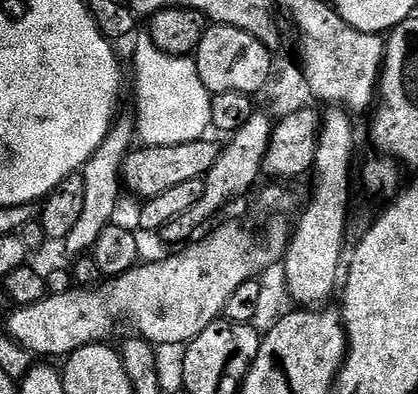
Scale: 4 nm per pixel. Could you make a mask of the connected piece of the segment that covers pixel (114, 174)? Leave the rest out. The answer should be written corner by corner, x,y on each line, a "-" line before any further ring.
115,119
114,127
104,138
100,150
92,154
92,158
82,168
81,175
84,178
84,207
80,218
76,221
76,227
68,233
64,241
64,248
70,258
85,256
96,246
97,239
115,219
114,211
118,208
118,195
123,195
122,187
122,163
124,158
135,147
136,124
133,119

